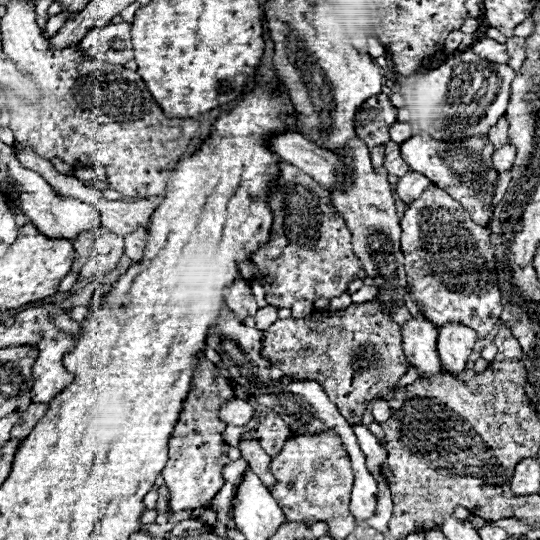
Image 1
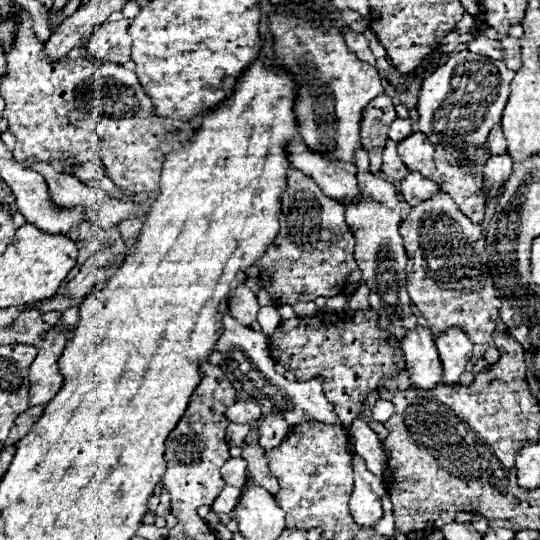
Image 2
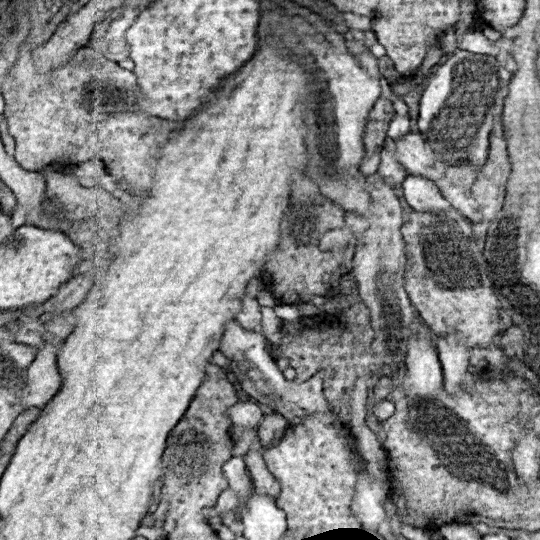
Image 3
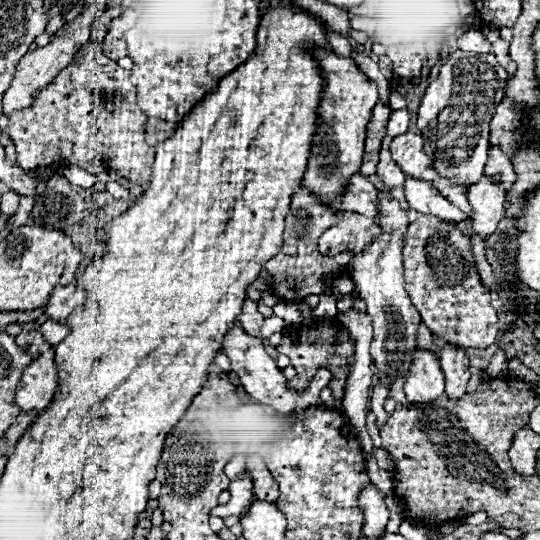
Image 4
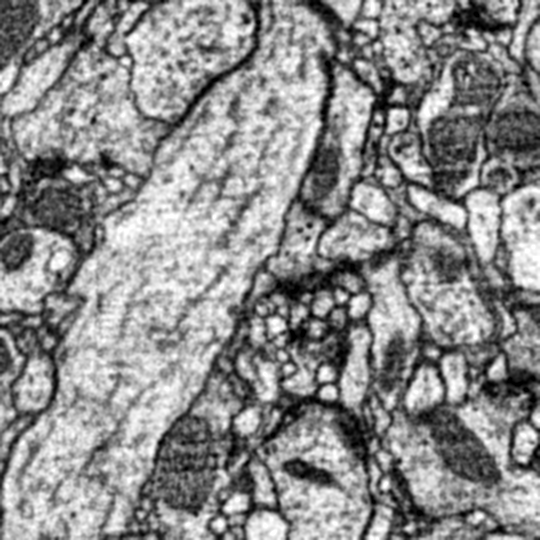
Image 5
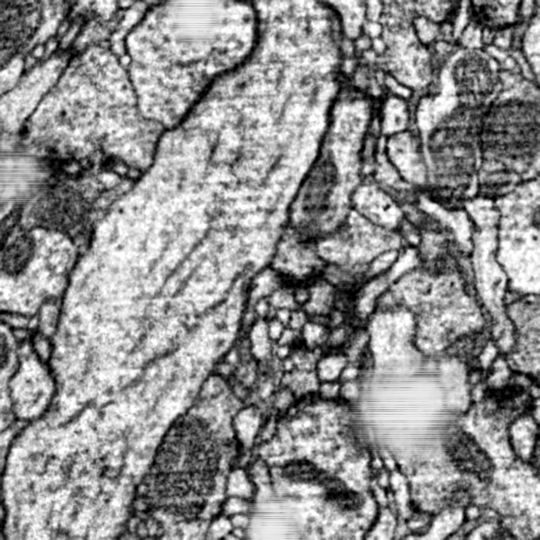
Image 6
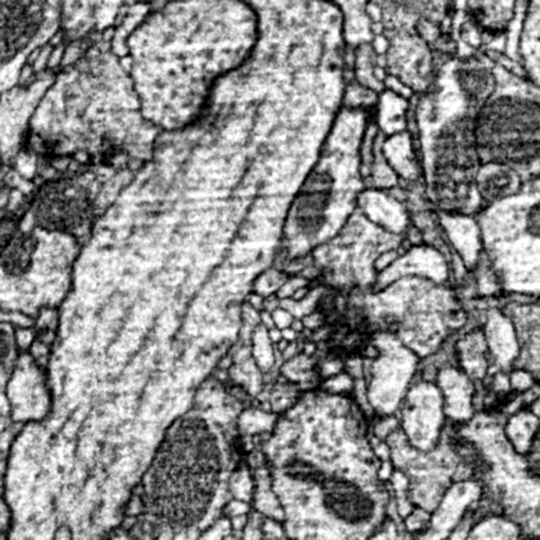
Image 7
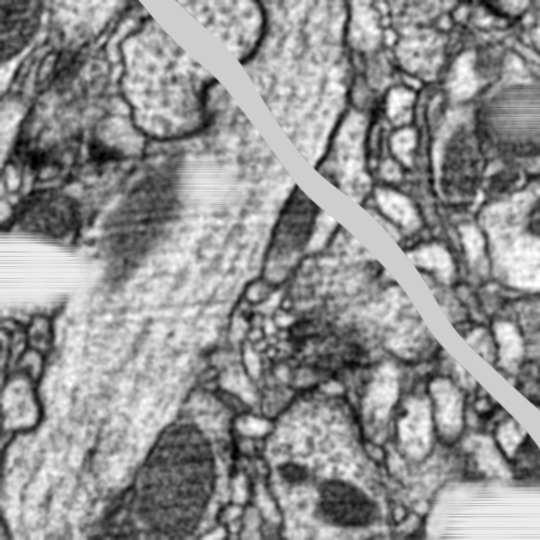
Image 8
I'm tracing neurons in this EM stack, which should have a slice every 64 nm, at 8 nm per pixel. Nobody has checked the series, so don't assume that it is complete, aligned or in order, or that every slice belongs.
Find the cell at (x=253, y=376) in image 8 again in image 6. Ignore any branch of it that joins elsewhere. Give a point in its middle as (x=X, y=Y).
(x=260, y=341)

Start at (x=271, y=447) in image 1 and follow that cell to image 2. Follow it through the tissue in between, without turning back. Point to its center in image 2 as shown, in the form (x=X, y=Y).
(x=272, y=432)

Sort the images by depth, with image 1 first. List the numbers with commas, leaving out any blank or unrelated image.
1, 2, 3, 4, 5, 6, 7, 8

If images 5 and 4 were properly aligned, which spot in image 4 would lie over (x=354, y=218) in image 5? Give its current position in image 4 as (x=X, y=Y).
(x=354, y=218)

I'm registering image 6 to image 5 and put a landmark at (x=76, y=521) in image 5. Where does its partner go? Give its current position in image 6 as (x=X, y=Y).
(x=76, y=521)

